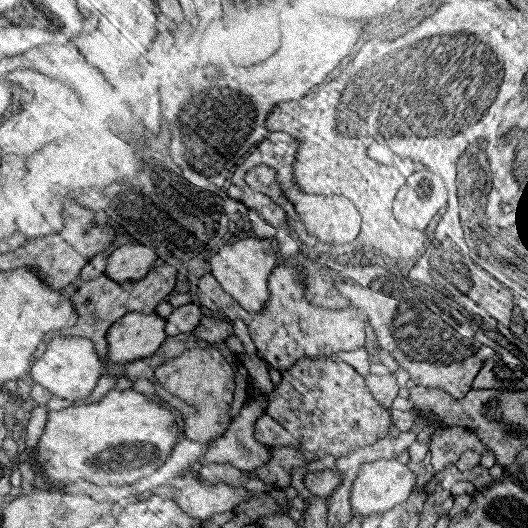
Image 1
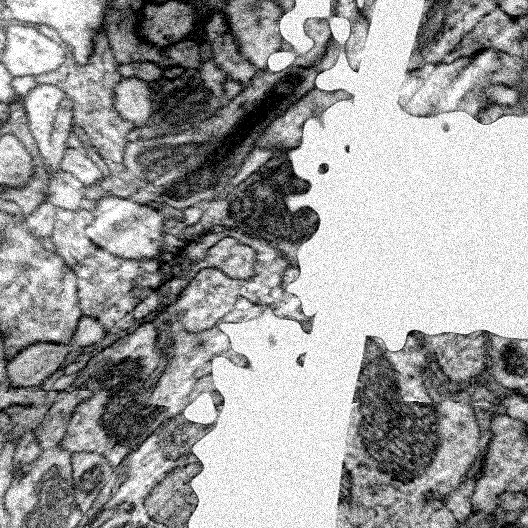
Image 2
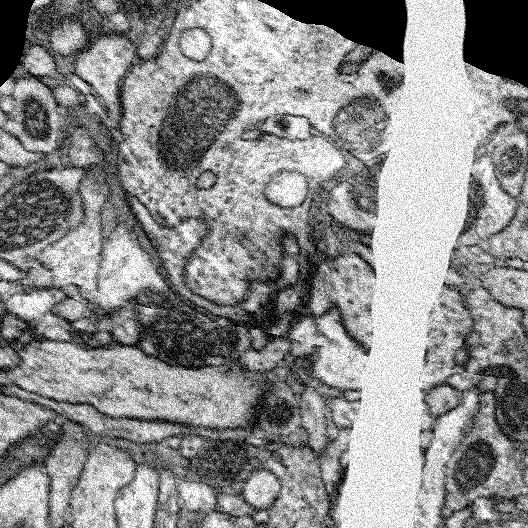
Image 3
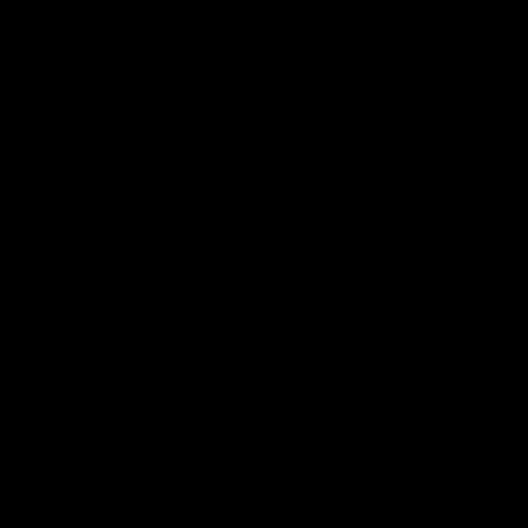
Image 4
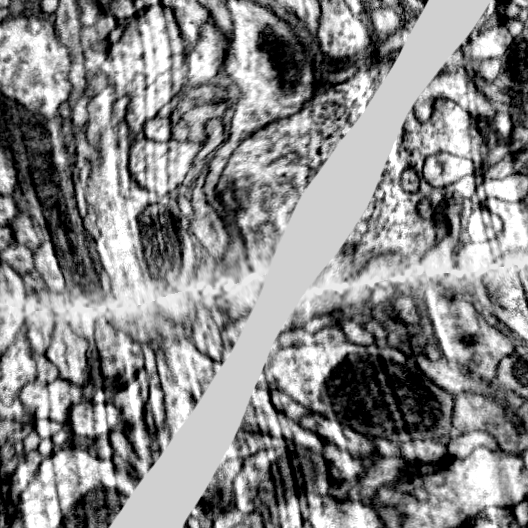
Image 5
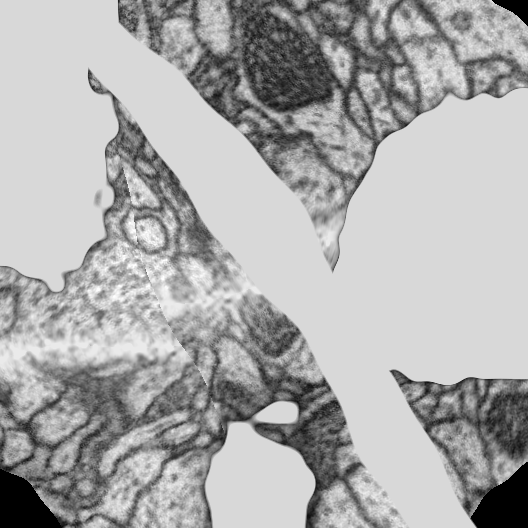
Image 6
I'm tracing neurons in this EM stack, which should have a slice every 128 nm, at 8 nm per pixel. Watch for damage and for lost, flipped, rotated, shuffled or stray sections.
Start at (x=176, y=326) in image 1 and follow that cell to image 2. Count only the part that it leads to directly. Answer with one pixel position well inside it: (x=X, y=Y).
(x=76, y=163)

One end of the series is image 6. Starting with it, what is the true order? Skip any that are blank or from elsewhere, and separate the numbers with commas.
6, 5, 3, 2, 1

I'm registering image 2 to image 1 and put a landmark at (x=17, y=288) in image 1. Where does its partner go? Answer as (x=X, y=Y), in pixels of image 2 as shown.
(x=108, y=8)

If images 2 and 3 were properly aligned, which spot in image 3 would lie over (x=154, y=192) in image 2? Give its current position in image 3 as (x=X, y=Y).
(x=298, y=393)

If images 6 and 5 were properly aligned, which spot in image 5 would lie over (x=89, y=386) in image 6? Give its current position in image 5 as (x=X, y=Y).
(x=304, y=80)

